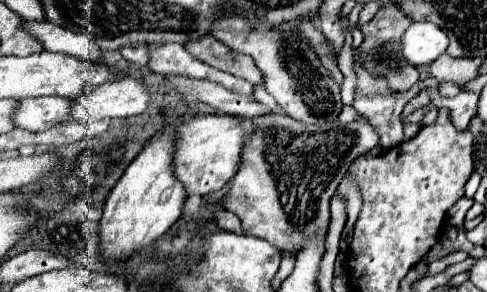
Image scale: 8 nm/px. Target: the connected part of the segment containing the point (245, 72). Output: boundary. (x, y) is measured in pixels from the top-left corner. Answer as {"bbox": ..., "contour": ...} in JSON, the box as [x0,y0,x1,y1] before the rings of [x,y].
{"bbox":[186,36,264,86],"contour":[[[212,36],[200,38],[198,42],[186,42],[186,50],[200,62],[210,64],[212,68],[218,68],[218,70],[228,72],[238,78],[244,78],[254,86],[264,82],[262,72],[256,68],[254,60],[250,56],[226,50],[226,46]]]}

